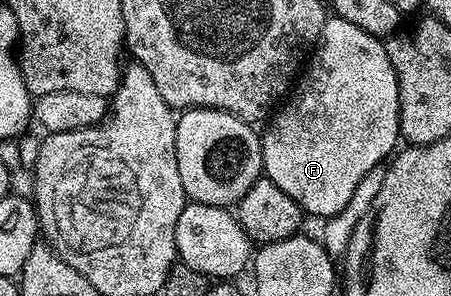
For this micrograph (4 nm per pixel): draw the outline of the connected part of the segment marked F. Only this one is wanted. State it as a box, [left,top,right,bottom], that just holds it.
[260,17,401,217]

